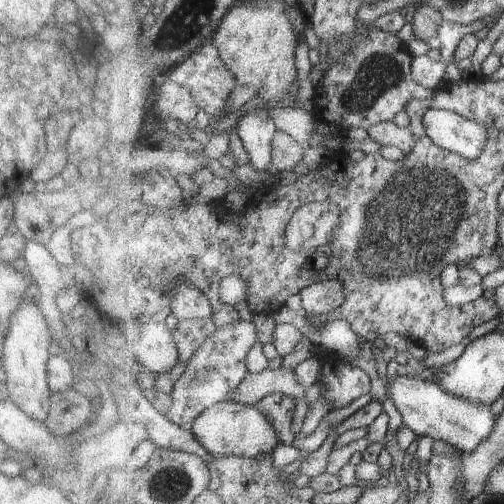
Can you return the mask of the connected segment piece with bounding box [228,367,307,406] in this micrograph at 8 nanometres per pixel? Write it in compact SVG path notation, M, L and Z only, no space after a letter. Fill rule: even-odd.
M280 367L261 373L248 373L246 380L228 396L228 401L256 406L269 394L282 393L297 399L307 398L307 390L295 370Z

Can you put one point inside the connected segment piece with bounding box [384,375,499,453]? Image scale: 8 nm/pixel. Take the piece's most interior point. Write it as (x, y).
(428, 408)

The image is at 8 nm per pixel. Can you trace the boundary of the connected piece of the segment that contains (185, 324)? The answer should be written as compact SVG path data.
M212 317L179 321L173 333L181 352L180 362L188 364L202 345L217 331L216 328L218 326L214 324Z

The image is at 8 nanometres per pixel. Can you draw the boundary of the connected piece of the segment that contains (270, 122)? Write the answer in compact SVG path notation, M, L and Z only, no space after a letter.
M266 106L239 117L237 123L251 165L259 171L275 169L273 150L280 130Z

